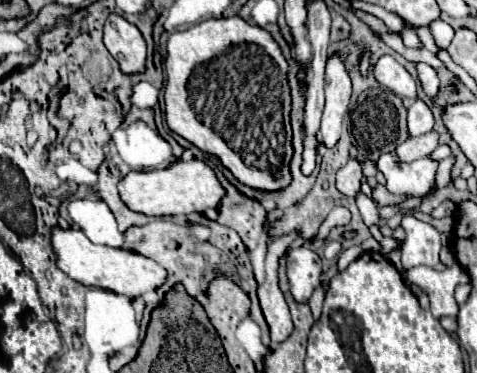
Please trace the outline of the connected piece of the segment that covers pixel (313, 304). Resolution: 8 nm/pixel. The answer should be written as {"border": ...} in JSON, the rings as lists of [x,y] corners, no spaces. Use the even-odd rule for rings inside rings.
{"border":[[[321,286],[313,292],[313,296],[311,296],[311,300],[309,300],[309,308],[311,308],[311,314],[313,314],[313,318],[317,320],[319,316],[321,316],[321,304],[323,304],[323,290],[321,290]]]}

